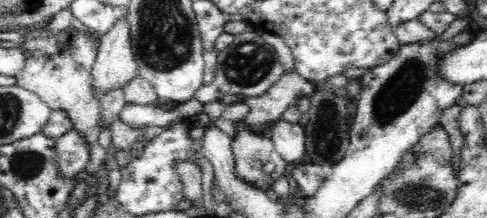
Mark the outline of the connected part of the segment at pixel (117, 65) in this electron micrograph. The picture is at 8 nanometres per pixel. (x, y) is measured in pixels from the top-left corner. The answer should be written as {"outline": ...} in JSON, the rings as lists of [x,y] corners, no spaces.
{"outline":[[[122,17],[114,26],[101,36],[98,54],[92,70],[94,91],[101,96],[110,89],[123,89],[128,81],[136,77],[137,63],[132,43],[130,25]]]}

